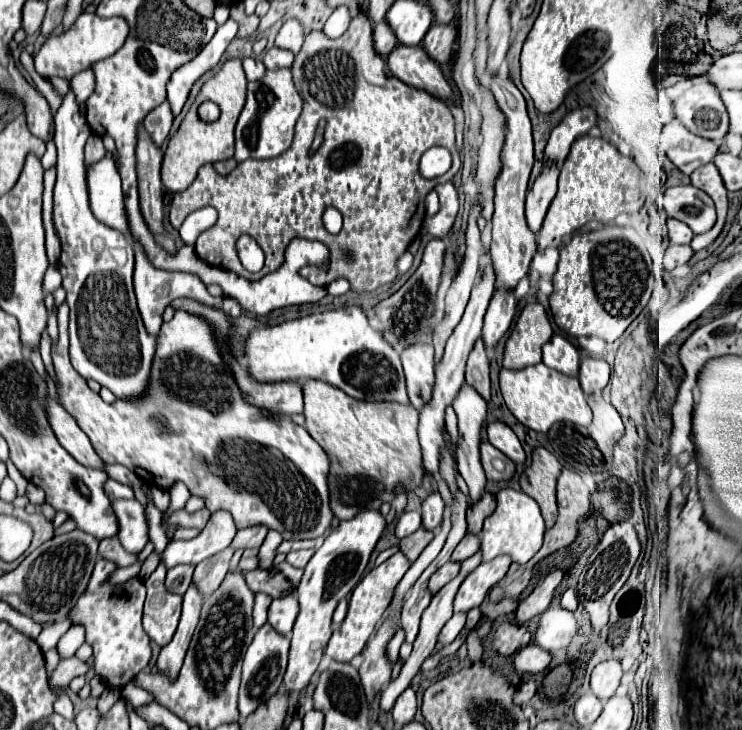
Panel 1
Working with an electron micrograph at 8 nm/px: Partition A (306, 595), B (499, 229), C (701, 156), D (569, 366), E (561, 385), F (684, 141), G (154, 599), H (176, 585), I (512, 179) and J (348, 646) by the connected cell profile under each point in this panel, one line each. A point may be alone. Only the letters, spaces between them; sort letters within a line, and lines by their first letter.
A
B I
C F
D
E
G
H
J

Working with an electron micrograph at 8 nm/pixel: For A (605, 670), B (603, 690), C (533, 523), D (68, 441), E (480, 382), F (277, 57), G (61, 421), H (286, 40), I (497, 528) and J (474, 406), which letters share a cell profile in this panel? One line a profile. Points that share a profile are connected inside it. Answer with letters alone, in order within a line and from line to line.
A B
C I
D G
E
F
H
J

